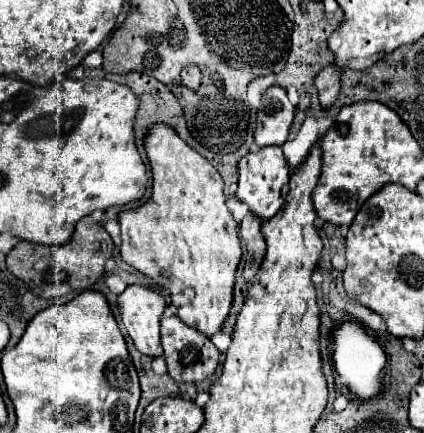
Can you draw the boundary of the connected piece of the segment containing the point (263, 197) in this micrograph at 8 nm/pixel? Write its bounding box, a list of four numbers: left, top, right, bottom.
[238,147,290,219]

